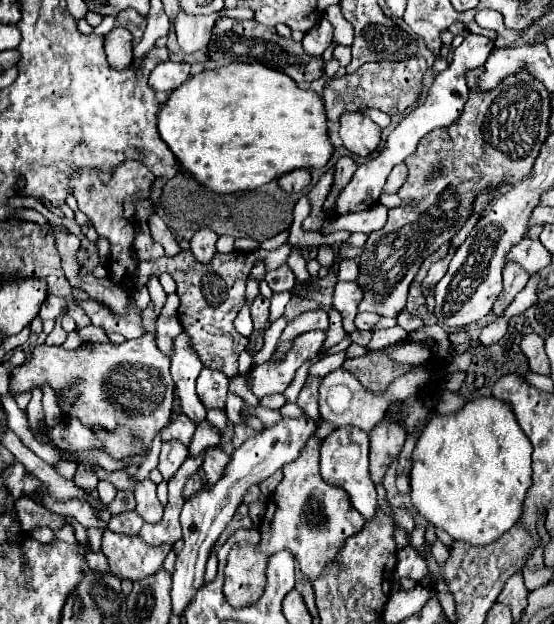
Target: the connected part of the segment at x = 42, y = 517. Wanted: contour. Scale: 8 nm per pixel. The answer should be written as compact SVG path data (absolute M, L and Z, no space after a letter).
M23 494L17 500L17 510L19 510L19 522L23 526L23 530L31 530L33 526L47 526L47 528L59 528L65 524L63 516L57 516L53 512L49 512L45 506L33 502L27 494Z

